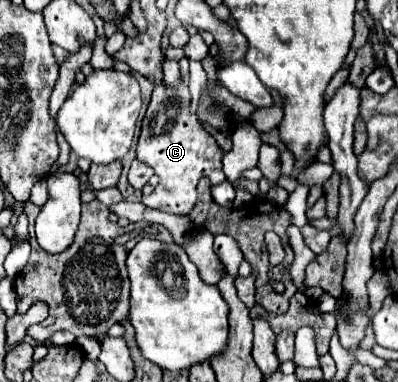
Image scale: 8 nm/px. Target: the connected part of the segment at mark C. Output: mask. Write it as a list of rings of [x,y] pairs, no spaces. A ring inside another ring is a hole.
[[[188,75],[184,77],[184,83],[178,87],[170,85],[154,87],[152,101],[142,121],[142,133],[136,147],[136,159],[152,167],[154,173],[160,177],[156,189],[148,197],[142,197],[142,203],[150,209],[158,209],[172,215],[190,213],[192,205],[196,203],[196,185],[200,177],[210,177],[212,185],[216,185],[218,181],[226,181],[220,161],[224,151],[218,147],[216,139],[200,127],[198,117],[192,115],[188,107],[190,107]]]

